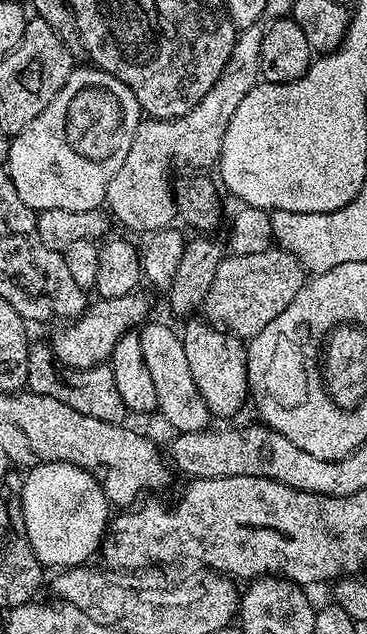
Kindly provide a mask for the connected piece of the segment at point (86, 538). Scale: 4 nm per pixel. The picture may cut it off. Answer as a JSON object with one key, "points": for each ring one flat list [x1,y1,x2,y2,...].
{"points":[[40,462,29,472,20,491,22,526,34,555,44,566,80,566,101,547,110,520,110,503,94,476,74,464]]}

